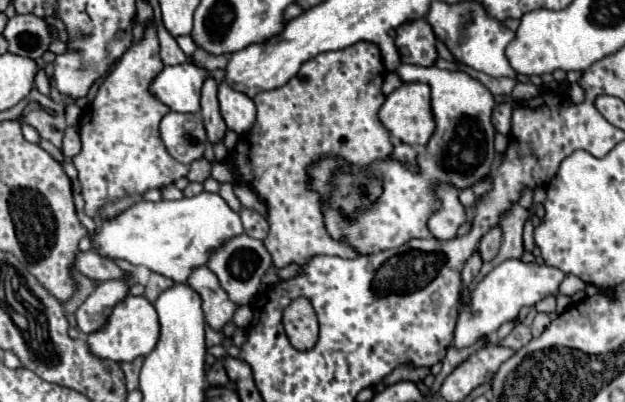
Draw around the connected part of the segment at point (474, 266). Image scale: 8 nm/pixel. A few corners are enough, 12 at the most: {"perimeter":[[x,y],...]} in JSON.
{"perimeter":[[470,255],[462,269],[462,299],[468,297],[468,283],[478,275],[482,257]]}

